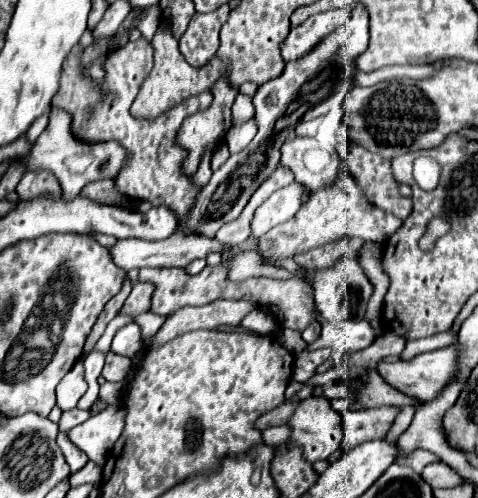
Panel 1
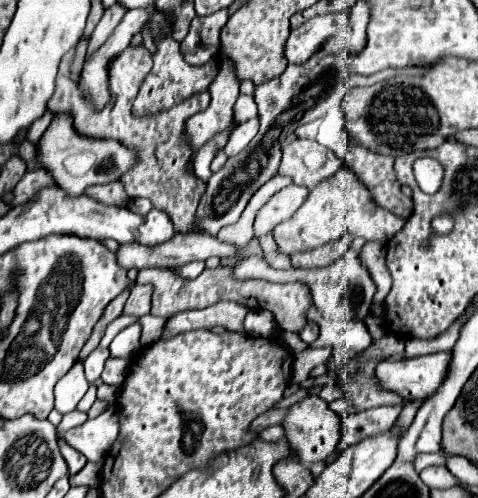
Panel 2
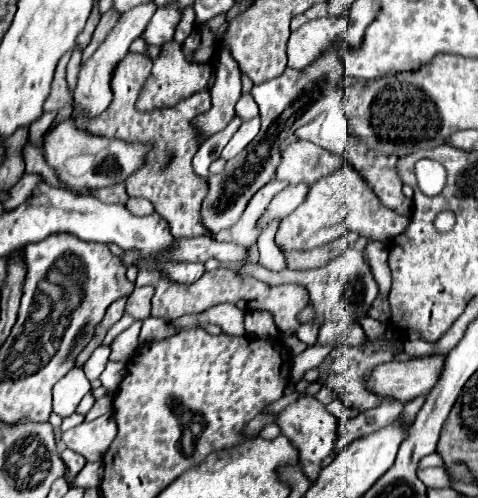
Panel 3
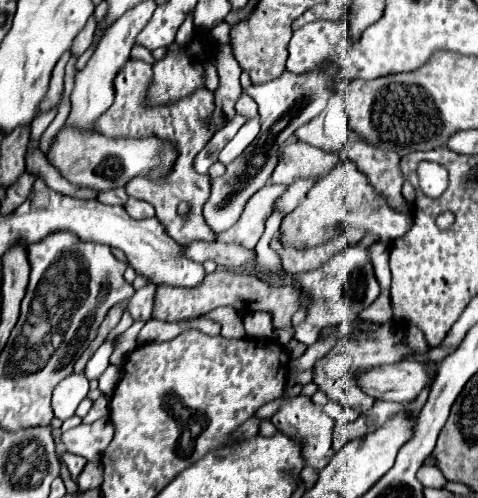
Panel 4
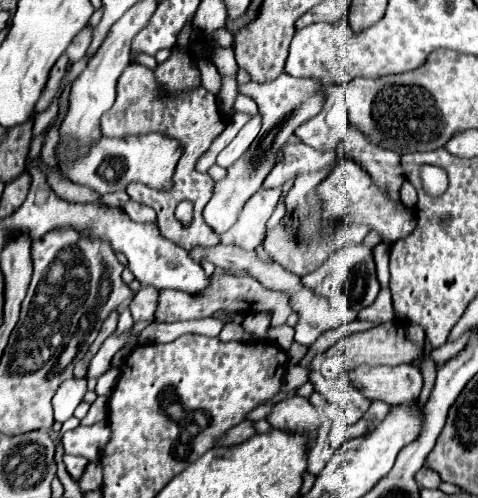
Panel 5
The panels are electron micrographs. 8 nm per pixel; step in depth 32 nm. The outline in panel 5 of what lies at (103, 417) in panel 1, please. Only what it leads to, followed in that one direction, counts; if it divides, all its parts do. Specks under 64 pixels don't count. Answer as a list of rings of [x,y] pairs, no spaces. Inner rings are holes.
[[[106,420],[96,422],[94,426],[78,426],[62,436],[66,442],[66,454],[84,456],[88,460],[98,460],[110,436],[110,426]]]

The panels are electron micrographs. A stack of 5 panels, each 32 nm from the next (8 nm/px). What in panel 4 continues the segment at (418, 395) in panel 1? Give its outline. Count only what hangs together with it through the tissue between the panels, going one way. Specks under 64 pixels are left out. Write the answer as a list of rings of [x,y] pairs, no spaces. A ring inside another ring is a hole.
[[[404,360],[390,366],[376,366],[356,374],[356,384],[376,400],[412,402],[430,382],[426,366],[418,360]]]

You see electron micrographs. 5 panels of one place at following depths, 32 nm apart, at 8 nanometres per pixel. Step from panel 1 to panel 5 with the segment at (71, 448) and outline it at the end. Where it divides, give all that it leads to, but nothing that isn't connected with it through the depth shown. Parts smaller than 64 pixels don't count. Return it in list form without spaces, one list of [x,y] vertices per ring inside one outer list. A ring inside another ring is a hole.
[[[64,456],[64,464],[66,464],[68,474],[78,482],[82,478],[82,474],[84,474],[84,468],[86,468],[88,460],[82,458],[82,456]]]

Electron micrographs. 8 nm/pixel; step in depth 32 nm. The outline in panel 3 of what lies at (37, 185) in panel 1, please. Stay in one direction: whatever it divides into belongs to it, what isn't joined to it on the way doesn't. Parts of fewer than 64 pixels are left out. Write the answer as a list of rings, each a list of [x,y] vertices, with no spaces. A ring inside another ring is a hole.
[[[24,174],[24,176],[18,180],[18,184],[16,184],[14,188],[10,188],[10,192],[8,192],[10,198],[4,202],[4,212],[10,212],[10,210],[14,210],[16,206],[24,204],[24,200],[30,198],[30,194],[32,194],[32,190],[36,188],[38,182],[42,182],[42,176],[38,176],[38,174]]]

